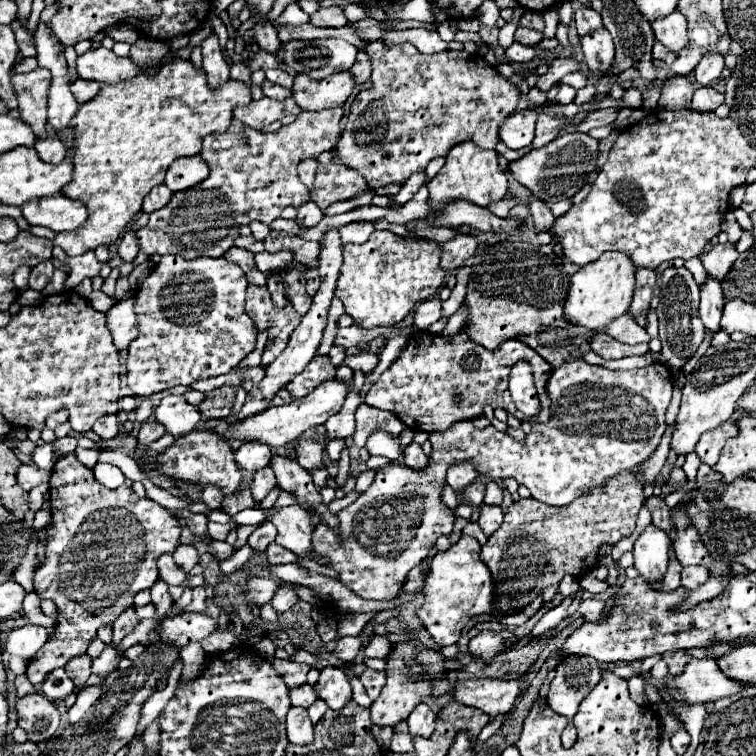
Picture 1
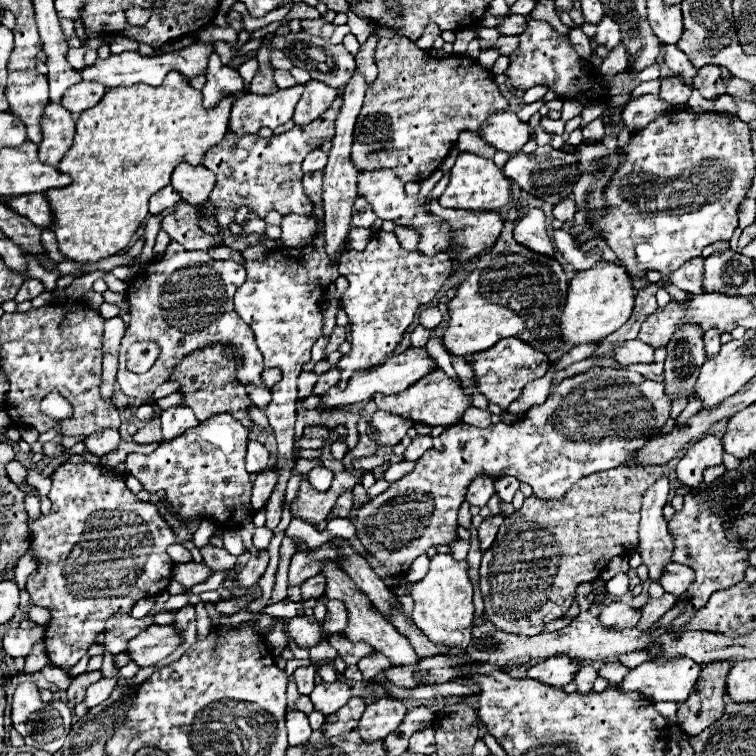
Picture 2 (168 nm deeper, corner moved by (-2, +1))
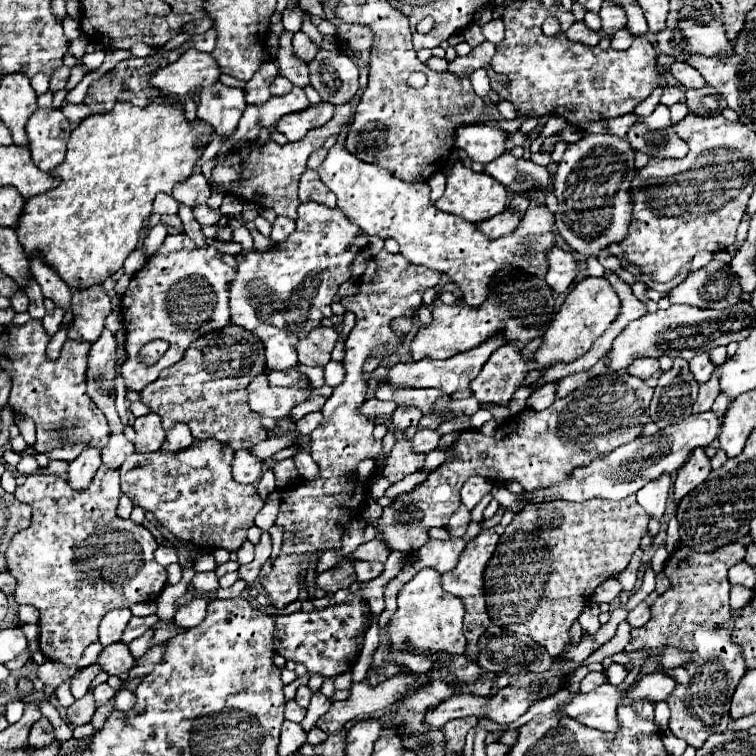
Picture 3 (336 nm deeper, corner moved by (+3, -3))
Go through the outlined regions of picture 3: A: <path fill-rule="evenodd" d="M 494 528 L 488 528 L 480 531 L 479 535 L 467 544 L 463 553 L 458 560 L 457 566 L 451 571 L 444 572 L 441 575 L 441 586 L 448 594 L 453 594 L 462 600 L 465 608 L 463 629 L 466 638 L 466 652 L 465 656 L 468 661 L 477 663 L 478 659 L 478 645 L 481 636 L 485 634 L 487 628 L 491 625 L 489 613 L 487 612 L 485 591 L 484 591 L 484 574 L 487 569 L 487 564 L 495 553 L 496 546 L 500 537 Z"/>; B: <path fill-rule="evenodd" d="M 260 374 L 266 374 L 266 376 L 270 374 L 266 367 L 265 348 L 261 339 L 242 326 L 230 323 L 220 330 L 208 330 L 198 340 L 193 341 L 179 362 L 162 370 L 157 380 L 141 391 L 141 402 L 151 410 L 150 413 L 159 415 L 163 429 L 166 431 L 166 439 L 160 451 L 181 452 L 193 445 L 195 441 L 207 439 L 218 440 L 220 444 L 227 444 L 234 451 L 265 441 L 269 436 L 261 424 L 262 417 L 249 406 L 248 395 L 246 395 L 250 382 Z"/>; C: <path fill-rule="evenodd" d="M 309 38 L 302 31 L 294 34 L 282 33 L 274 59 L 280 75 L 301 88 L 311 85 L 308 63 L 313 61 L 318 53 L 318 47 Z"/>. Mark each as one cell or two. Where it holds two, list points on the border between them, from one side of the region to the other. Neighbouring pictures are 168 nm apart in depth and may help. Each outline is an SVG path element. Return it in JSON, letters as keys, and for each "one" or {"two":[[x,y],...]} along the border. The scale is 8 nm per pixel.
{"A":"one","B":{"two":[[165,430],[175,423],[181,422],[188,428],[196,440]]},"C":{"two":[[294,34],[291,41],[292,52],[307,65]]}}

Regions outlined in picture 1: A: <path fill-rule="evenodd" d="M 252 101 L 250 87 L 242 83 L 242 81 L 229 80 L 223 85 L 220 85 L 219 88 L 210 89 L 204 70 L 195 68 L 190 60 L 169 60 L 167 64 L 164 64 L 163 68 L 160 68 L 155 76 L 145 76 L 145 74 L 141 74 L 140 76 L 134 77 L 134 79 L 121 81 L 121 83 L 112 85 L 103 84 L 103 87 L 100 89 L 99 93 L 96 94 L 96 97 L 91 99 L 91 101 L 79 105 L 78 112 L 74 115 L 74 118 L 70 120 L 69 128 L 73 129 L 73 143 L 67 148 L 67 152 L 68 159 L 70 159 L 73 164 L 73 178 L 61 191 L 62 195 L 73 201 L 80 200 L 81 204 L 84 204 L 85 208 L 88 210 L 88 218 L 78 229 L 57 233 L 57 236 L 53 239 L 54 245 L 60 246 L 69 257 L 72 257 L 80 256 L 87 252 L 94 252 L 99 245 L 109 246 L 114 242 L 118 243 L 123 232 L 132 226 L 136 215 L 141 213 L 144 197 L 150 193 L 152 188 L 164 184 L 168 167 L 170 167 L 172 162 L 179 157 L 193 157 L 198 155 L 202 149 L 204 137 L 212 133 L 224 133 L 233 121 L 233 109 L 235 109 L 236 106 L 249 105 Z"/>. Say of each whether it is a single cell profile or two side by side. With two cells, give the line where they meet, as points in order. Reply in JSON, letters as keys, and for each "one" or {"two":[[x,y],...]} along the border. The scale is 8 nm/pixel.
{"A":"one"}

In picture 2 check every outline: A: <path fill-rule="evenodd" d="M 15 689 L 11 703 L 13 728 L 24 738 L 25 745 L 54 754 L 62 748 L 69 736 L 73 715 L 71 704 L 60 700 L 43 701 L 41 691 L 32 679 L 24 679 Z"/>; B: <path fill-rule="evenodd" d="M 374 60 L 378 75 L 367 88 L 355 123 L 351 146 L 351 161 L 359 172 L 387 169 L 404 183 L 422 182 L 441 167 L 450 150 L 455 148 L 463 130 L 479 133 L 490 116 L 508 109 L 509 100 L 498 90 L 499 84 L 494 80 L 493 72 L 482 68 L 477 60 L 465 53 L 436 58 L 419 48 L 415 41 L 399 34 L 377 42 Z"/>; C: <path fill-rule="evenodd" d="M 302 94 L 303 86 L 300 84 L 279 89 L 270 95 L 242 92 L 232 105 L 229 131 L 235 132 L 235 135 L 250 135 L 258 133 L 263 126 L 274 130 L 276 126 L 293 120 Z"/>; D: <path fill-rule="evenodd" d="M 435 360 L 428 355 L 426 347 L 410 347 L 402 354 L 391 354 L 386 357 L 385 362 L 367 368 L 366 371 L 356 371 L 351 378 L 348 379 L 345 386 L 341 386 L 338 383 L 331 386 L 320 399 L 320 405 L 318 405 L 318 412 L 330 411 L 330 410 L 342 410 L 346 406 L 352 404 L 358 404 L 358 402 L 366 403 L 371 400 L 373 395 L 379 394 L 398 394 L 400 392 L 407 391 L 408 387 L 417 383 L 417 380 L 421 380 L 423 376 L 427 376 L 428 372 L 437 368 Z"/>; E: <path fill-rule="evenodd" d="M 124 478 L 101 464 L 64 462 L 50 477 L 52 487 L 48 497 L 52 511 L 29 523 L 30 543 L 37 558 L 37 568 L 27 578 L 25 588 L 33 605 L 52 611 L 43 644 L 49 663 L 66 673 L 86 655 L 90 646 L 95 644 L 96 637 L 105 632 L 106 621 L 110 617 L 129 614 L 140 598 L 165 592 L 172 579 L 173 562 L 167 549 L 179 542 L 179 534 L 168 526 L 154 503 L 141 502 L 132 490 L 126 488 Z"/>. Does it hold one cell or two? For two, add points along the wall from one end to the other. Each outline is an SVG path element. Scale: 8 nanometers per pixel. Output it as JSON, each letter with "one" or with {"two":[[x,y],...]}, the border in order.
{"A":"one","B":"one","C":"one","D":"one","E":"one"}

